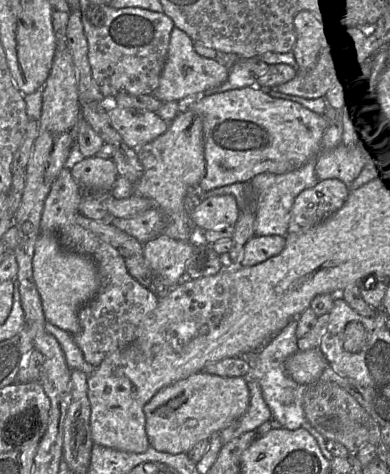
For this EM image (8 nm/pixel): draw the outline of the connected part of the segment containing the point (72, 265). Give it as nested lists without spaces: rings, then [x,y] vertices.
[[[40,233],[35,244],[32,267],[46,321],[71,334],[78,333],[79,310],[99,289],[99,274],[95,261],[87,255],[65,249],[55,235]]]

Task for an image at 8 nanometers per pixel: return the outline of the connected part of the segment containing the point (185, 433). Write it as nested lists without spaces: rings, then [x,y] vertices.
[[[201,371],[190,375],[189,377],[179,380],[171,385],[168,385],[161,390],[159,390],[147,404],[144,406],[144,413],[146,416],[146,430],[148,437],[150,438],[150,443],[153,447],[160,451],[171,452],[173,454],[186,452],[188,453],[196,444],[204,440],[209,440],[212,434],[220,432],[232,422],[241,417],[248,409],[250,401],[250,392],[248,388],[248,380],[246,376],[220,376],[209,374],[205,371]]]

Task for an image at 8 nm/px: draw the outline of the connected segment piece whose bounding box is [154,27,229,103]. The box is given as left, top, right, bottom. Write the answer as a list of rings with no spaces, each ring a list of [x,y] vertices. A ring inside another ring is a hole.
[[[174,27],[168,48],[168,55],[163,68],[159,85],[154,96],[161,102],[178,101],[188,103],[208,91],[226,82],[229,68],[217,59],[209,59],[194,50],[194,41],[184,31]]]

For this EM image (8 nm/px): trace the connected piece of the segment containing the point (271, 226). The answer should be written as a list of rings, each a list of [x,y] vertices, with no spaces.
[[[315,159],[305,163],[298,169],[284,173],[262,173],[250,180],[251,186],[257,194],[255,234],[258,236],[280,235],[288,233],[289,213],[295,198],[306,189],[313,188],[319,183],[315,174]]]

